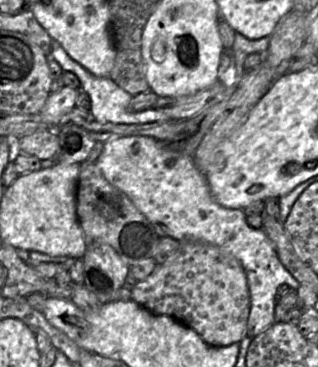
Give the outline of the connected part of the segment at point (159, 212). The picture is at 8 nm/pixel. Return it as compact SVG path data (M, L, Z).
M136 135L108 139L104 142L95 164L110 184L129 197L149 220L159 237L169 236L178 241L211 244L228 251L239 261L246 273L250 293L250 313L245 333L248 337L248 350L252 339L275 323L274 312L278 287L285 284L297 291L300 285L279 260L273 244L263 229L250 227L242 209L226 208L213 199L205 176L196 167L193 157L167 150L152 137Z

